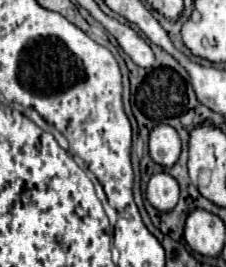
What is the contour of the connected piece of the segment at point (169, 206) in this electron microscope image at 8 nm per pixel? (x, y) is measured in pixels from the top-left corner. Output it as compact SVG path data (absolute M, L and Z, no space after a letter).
M156 173L152 175L148 189L146 189L146 199L150 205L162 213L168 213L176 207L178 203L178 183L170 173Z

